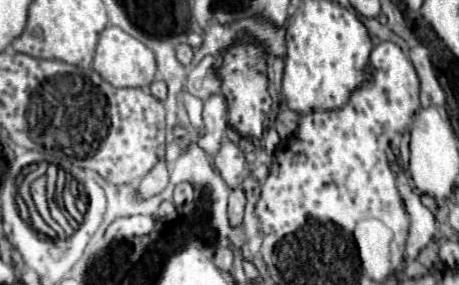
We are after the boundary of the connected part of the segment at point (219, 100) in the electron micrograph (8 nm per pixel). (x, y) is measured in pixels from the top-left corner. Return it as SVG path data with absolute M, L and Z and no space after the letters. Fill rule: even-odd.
M221 92L211 94L205 100L203 122L205 122L205 134L199 138L199 146L209 156L213 156L217 152L217 146L221 144L221 138L225 138L227 128L227 100Z

